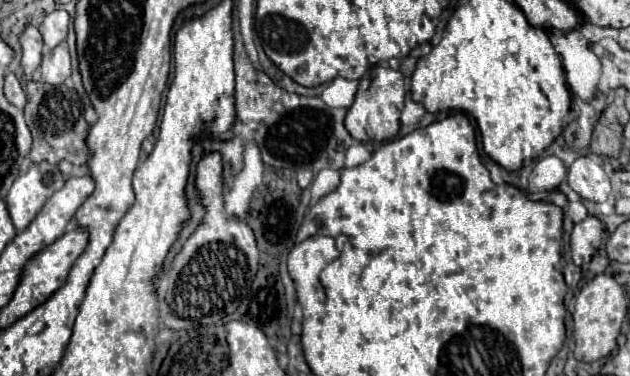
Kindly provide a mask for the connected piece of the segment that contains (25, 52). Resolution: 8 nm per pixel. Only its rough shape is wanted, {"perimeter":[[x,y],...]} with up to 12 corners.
{"perimeter":[[26,26],[22,46],[22,70],[30,78],[42,60],[42,34]]}

